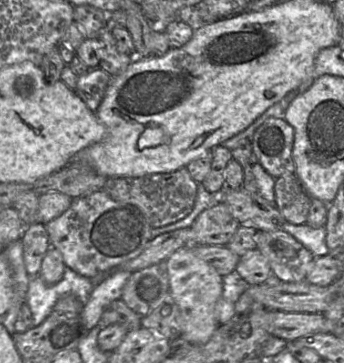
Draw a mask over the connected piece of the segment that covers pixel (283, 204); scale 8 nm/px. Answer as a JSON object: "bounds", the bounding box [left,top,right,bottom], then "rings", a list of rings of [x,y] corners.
{"bounds":[275,173,312,224],"rings":[[[287,173],[275,181],[276,207],[286,222],[307,224],[312,198],[306,192],[295,173]]]}

